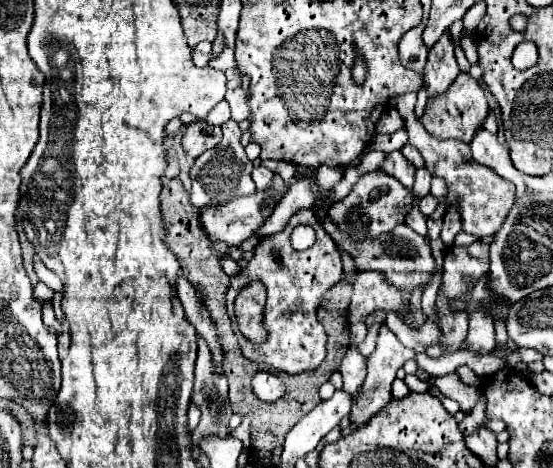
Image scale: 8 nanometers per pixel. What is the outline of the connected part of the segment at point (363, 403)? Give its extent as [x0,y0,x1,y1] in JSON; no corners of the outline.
[352,323,414,425]

